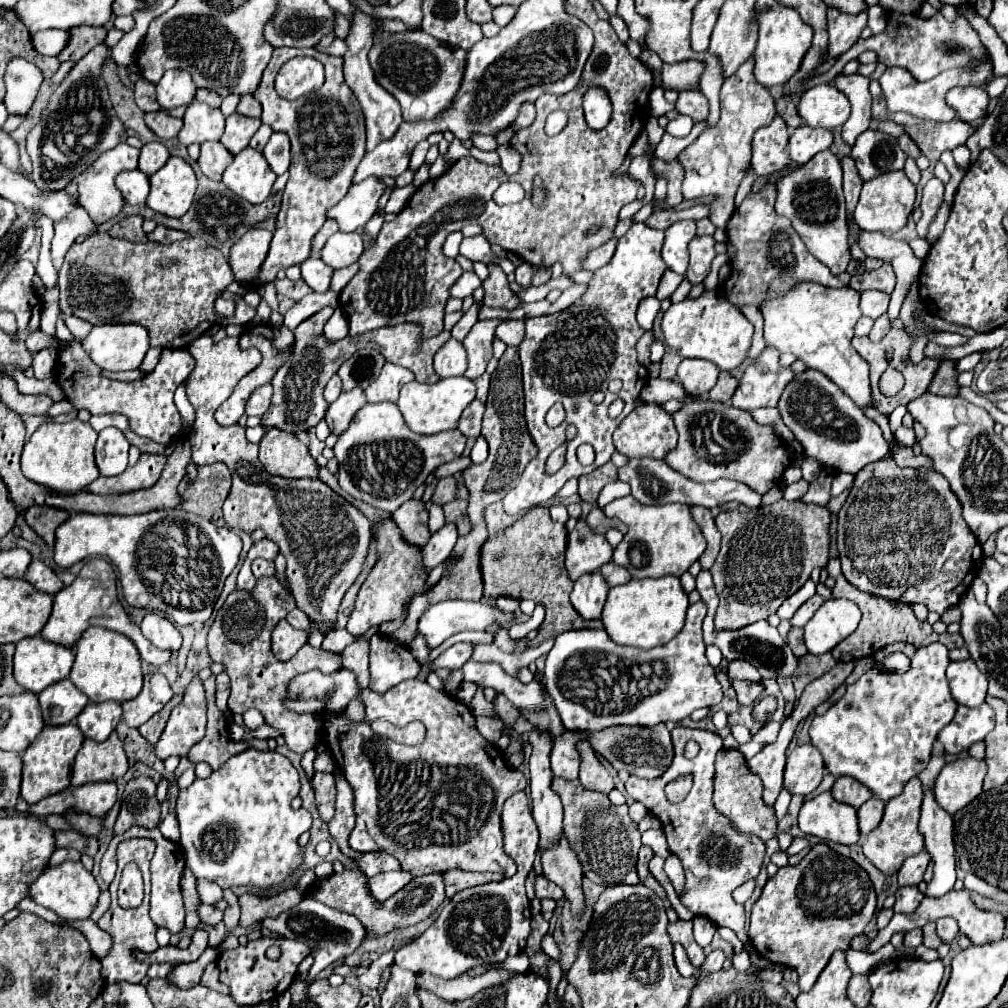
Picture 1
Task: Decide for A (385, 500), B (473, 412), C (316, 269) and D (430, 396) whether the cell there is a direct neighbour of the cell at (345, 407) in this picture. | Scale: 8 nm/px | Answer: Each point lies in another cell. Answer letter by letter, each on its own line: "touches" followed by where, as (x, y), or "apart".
A: touches (352, 419)
B: apart
C: apart
D: apart

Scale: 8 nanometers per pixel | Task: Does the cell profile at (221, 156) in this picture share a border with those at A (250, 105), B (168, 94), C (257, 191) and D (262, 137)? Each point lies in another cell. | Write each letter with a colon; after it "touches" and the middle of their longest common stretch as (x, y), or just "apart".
A: apart
B: apart
C: touches (225, 168)
D: apart

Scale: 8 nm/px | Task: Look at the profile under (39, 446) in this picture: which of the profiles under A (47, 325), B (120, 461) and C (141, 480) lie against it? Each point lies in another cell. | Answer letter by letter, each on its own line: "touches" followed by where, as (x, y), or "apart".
A: apart
B: touches (94, 455)
C: touches (91, 482)

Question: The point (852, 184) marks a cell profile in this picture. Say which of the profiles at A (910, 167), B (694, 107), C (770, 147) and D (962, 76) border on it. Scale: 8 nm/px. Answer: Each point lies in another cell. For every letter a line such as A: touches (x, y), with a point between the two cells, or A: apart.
A: apart
B: apart
C: apart
D: apart

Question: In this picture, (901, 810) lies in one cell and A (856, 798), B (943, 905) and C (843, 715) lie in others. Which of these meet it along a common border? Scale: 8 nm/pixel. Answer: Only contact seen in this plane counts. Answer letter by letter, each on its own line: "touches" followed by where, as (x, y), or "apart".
A: apart
B: apart
C: touches (902, 789)

